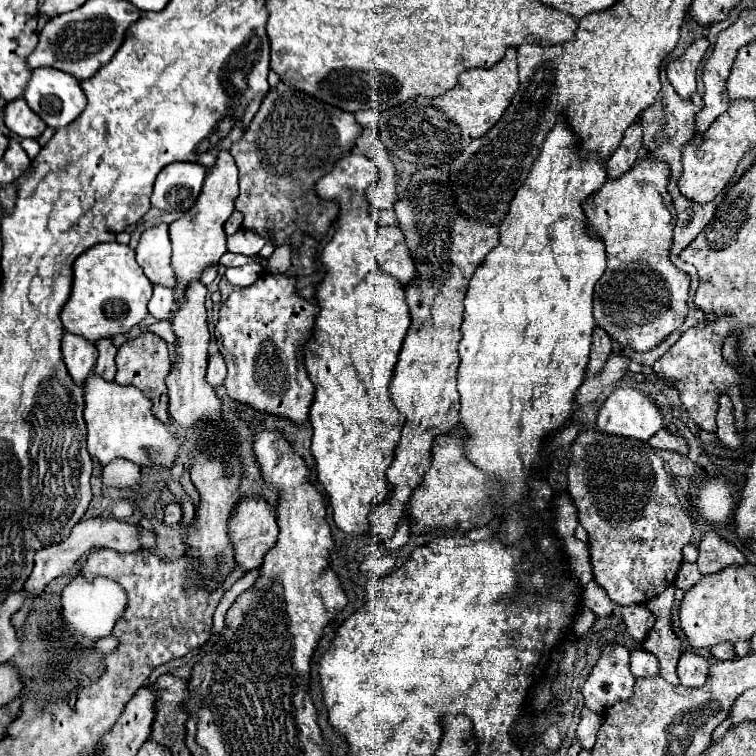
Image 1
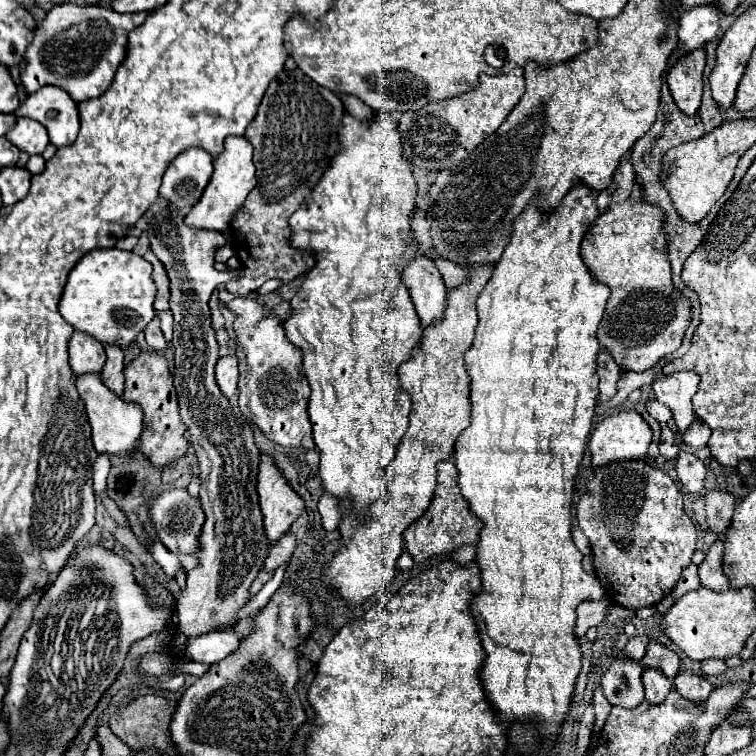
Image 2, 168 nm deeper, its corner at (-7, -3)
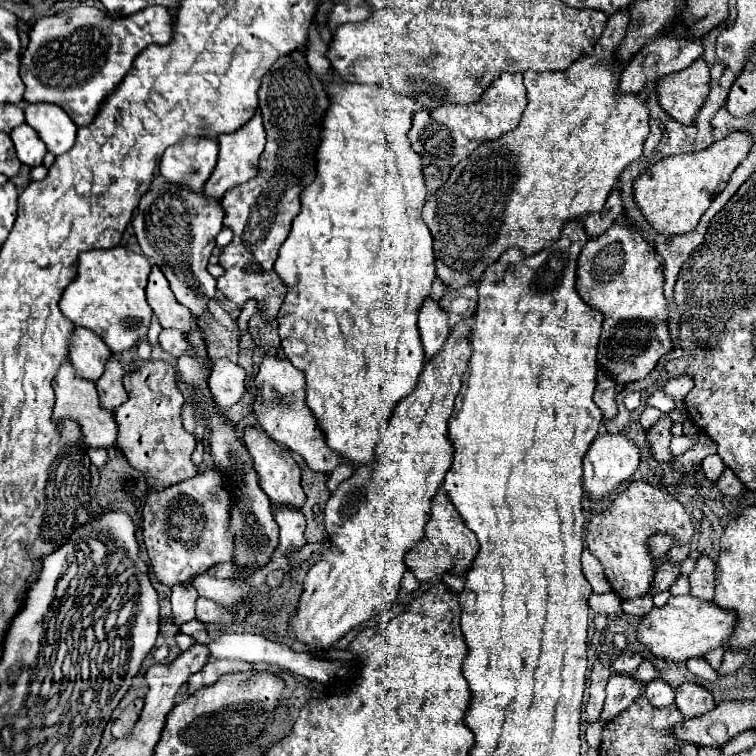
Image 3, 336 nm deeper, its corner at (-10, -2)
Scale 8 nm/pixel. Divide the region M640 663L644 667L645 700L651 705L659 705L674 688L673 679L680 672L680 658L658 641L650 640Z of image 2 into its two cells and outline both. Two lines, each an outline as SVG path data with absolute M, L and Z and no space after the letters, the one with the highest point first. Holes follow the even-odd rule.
M650 640L640 663L644 668L659 669L672 682L680 672L678 655L656 640Z
M644 668L642 683L645 700L651 702L651 705L659 705L674 688L673 682L659 669Z

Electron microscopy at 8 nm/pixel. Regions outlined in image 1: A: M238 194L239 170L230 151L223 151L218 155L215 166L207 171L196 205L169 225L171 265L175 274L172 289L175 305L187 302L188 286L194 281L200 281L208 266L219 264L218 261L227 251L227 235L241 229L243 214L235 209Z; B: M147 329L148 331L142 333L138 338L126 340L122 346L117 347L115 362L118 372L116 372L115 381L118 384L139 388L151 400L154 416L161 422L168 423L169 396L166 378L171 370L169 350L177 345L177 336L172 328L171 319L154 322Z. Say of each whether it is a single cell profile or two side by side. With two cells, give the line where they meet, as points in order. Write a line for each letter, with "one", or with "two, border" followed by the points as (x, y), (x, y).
A: two, border (234, 208), (223, 224), (223, 230), (226, 235)
B: two, border (148, 331), (159, 335), (170, 347)

